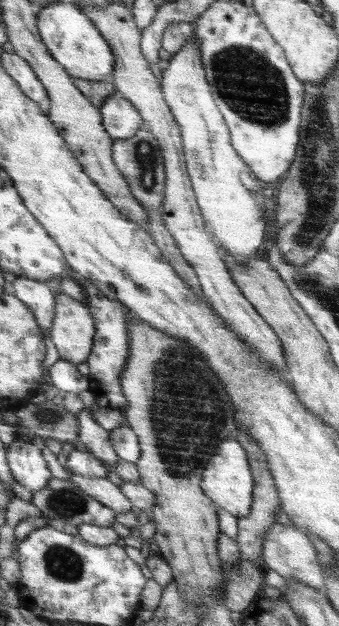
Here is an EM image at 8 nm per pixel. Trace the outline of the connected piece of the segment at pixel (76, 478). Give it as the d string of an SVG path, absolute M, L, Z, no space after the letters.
M74 473L70 474L68 480L80 485L84 492L95 497L102 504L107 505L108 508L114 509L118 514L126 514L133 508L131 500L128 500L128 497L122 492L121 488L109 480L84 478Z

